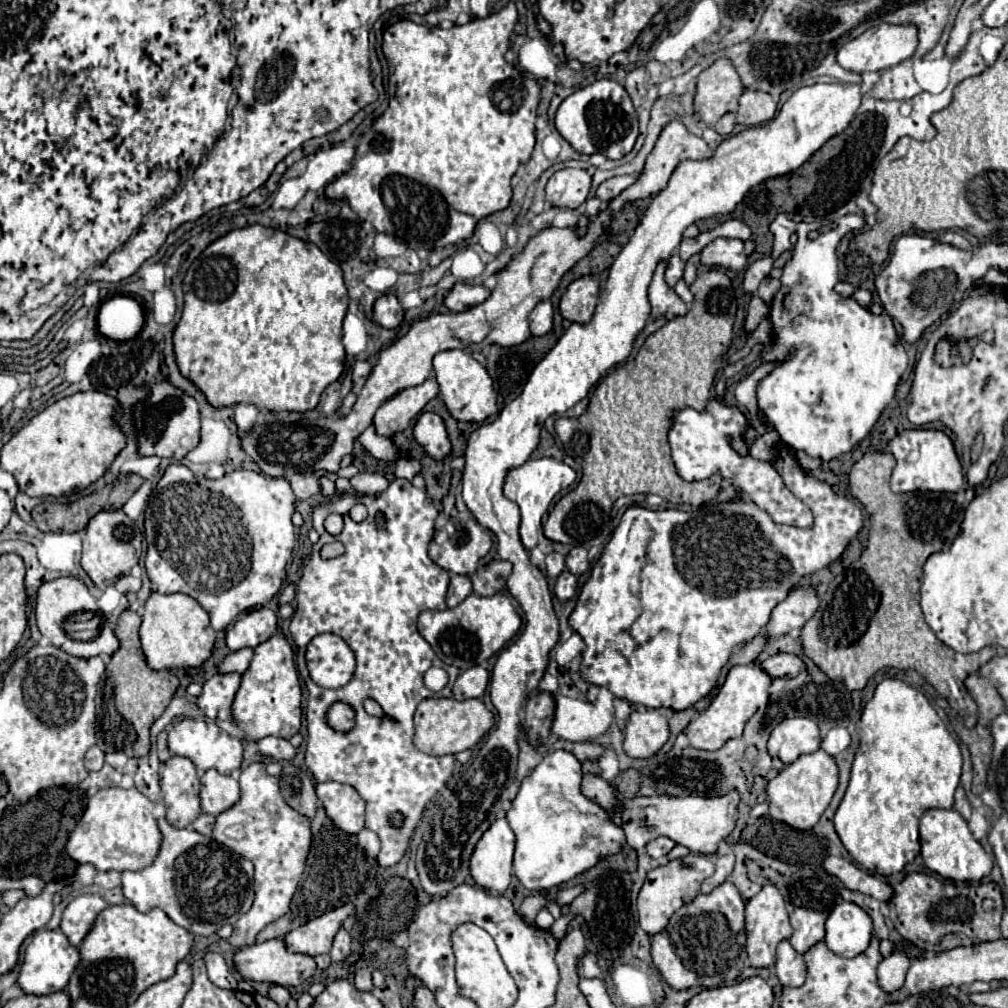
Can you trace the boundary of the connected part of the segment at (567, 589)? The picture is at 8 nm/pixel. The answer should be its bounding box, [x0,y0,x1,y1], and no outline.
[555,570,577,600]

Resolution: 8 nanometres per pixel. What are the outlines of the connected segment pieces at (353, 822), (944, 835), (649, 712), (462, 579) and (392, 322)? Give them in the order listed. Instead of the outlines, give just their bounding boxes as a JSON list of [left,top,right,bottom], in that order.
[[315,782,365,834],[919,808,993,882],[625,708,669,758],[447,574,471,608],[373,294,403,328]]

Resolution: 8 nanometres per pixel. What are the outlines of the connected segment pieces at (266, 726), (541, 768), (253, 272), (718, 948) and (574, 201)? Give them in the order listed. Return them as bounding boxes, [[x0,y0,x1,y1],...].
[[231,636,302,742],[507,752,625,890],[173,224,347,412],[651,882,747,988],[547,168,591,210]]

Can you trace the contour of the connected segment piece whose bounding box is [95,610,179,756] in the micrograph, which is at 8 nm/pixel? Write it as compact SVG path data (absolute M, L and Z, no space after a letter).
M123 610L115 628L119 638L119 650L111 656L103 678L97 686L97 736L99 746L105 752L121 750L127 756L145 756L151 748L149 726L163 714L169 700L173 698L179 678L173 672L153 672L147 668L141 644L139 644L141 616L133 610Z

